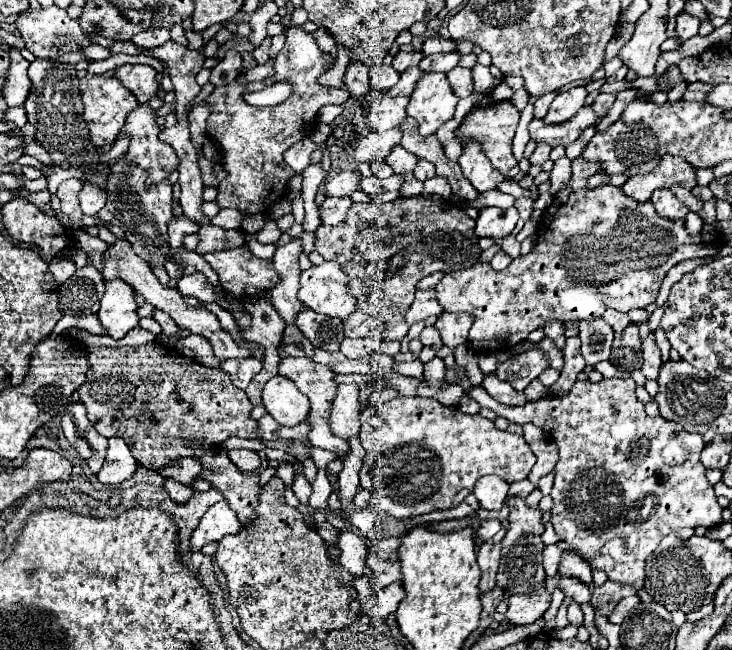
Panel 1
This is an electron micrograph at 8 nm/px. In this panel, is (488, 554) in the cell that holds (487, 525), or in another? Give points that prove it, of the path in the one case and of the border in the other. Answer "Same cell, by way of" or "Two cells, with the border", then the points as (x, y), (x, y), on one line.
Two cells, with the border (483, 543), (487, 542), (488, 540), (491, 540), (501, 530), (501, 527)

